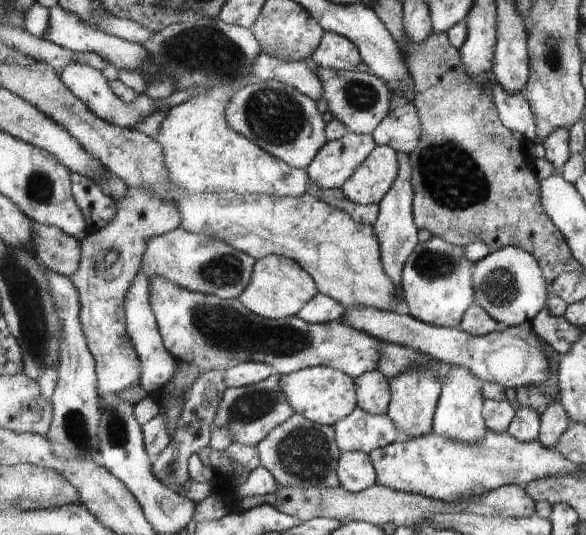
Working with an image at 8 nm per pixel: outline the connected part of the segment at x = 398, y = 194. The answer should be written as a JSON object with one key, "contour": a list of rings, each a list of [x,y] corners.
{"contour":[[[399,153],[399,178],[394,182],[394,187],[388,191],[388,195],[379,203],[380,215],[378,221],[373,225],[376,237],[380,241],[380,249],[383,252],[383,265],[387,269],[388,275],[400,285],[400,303],[395,312],[399,314],[410,315],[410,307],[406,303],[403,288],[403,269],[406,266],[407,259],[411,257],[412,251],[420,245],[419,227],[415,222],[415,212],[413,203],[415,202],[415,189],[412,185],[412,163],[411,155],[408,153]]]}

